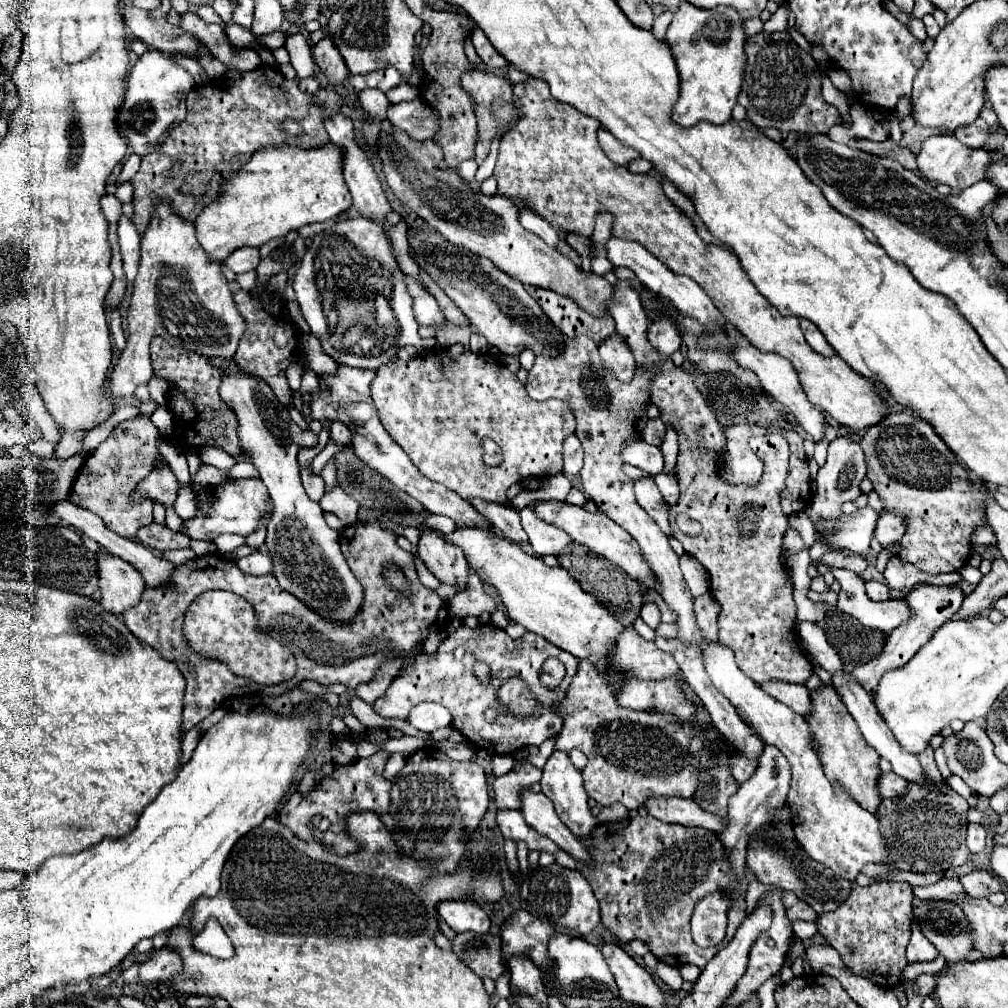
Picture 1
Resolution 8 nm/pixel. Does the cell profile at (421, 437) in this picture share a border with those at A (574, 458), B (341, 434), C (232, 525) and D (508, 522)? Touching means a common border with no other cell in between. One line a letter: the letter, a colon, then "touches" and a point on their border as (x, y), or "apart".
A: touches (563, 450)
B: apart
C: apart
D: touches (486, 500)

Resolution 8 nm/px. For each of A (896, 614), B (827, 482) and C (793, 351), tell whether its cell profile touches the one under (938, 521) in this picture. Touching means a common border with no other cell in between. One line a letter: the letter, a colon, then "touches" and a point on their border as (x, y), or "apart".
A: apart
B: touches (864, 458)
C: touches (880, 421)

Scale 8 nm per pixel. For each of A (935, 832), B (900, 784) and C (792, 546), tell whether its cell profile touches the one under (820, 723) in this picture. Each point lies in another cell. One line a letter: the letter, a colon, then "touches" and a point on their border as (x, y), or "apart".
A: touches (879, 806)
B: touches (878, 787)
C: apart

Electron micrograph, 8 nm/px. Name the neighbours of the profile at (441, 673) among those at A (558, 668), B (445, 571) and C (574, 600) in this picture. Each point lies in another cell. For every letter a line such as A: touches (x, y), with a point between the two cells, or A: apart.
A: touches (562, 679)
B: apart
C: touches (552, 643)

